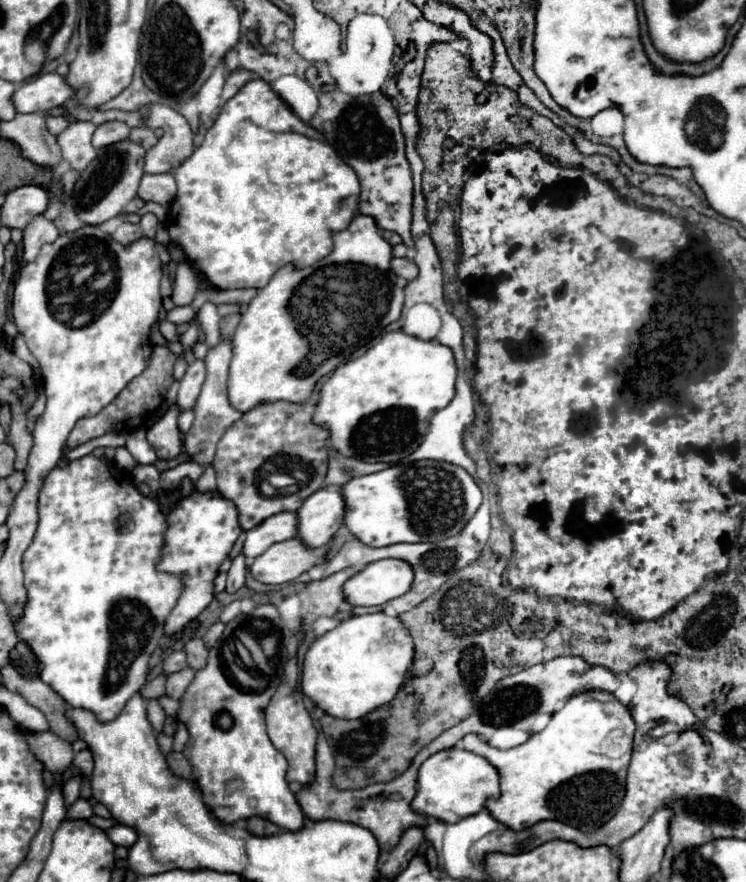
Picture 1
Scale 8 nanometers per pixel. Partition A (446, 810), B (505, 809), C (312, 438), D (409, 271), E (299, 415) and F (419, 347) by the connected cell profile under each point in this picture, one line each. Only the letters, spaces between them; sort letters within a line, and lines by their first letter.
A
B
C E
D
F

